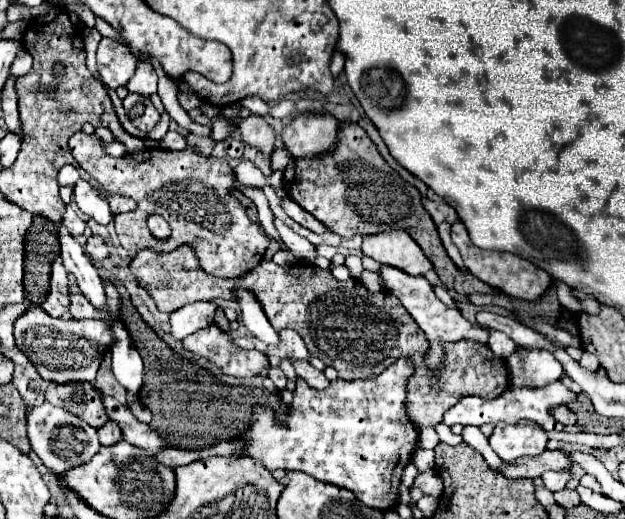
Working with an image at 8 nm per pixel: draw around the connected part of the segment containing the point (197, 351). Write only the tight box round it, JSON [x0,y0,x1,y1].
[183,323,269,381]

